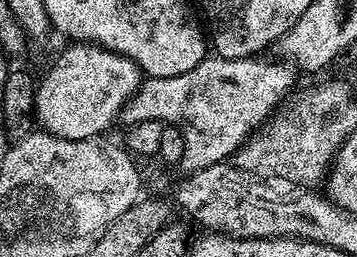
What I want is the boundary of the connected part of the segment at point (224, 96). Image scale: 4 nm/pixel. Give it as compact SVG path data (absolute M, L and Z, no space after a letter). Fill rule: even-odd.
M206 55L185 74L171 75L170 78L146 76L135 95L131 95L121 109L120 124L128 127L144 121L161 121L164 125L179 127L185 140L183 169L186 174L212 164L228 162L250 135L294 92L295 69L292 64L281 59L261 60L265 59L227 59Z

